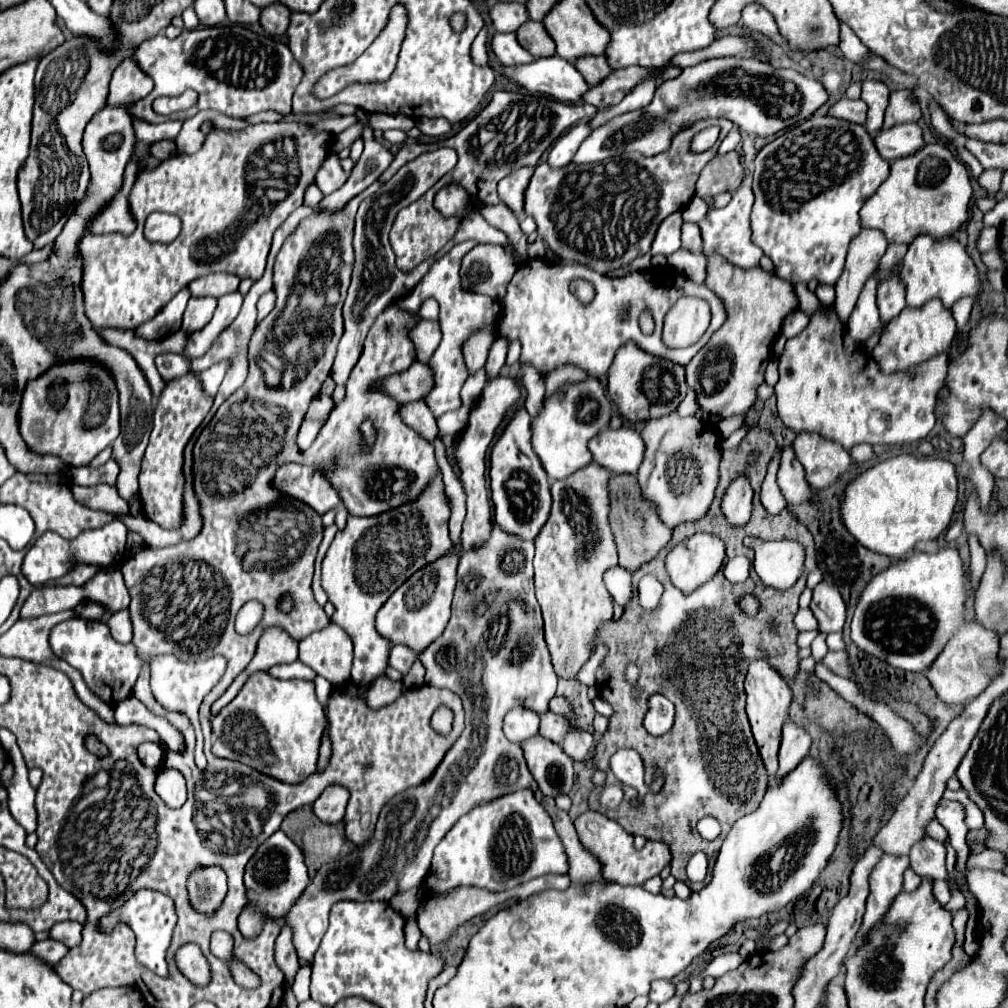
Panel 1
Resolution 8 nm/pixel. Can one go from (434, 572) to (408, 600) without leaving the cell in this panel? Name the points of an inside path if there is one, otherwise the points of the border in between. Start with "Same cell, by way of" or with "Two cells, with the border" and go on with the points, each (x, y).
Same cell, by way of (420, 595)

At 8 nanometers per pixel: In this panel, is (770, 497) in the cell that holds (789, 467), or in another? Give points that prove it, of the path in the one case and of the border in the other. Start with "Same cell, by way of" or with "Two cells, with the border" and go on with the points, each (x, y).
Two cells, with the border (780, 453), (780, 463), (776, 474), (776, 480), (777, 485), (780, 487), (781, 493), (783, 494), (783, 497), (785, 497), (787, 503), (790, 506)

